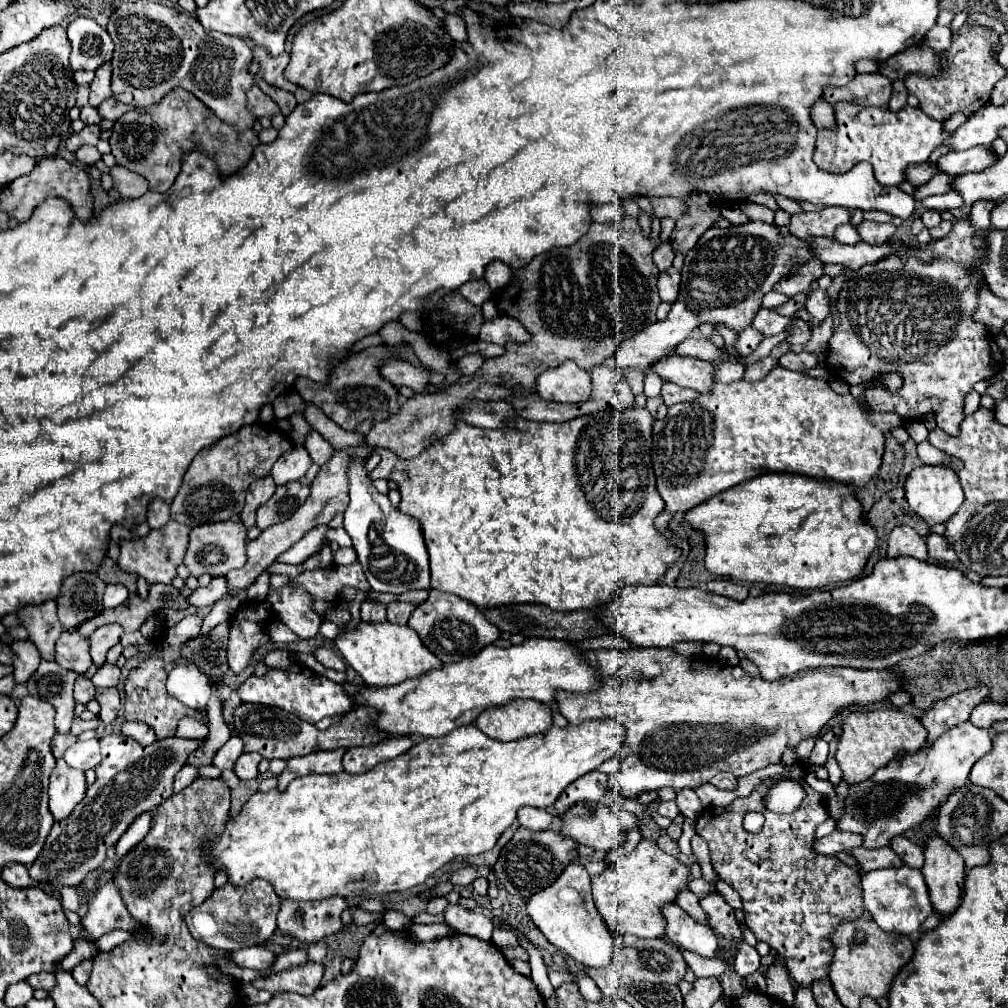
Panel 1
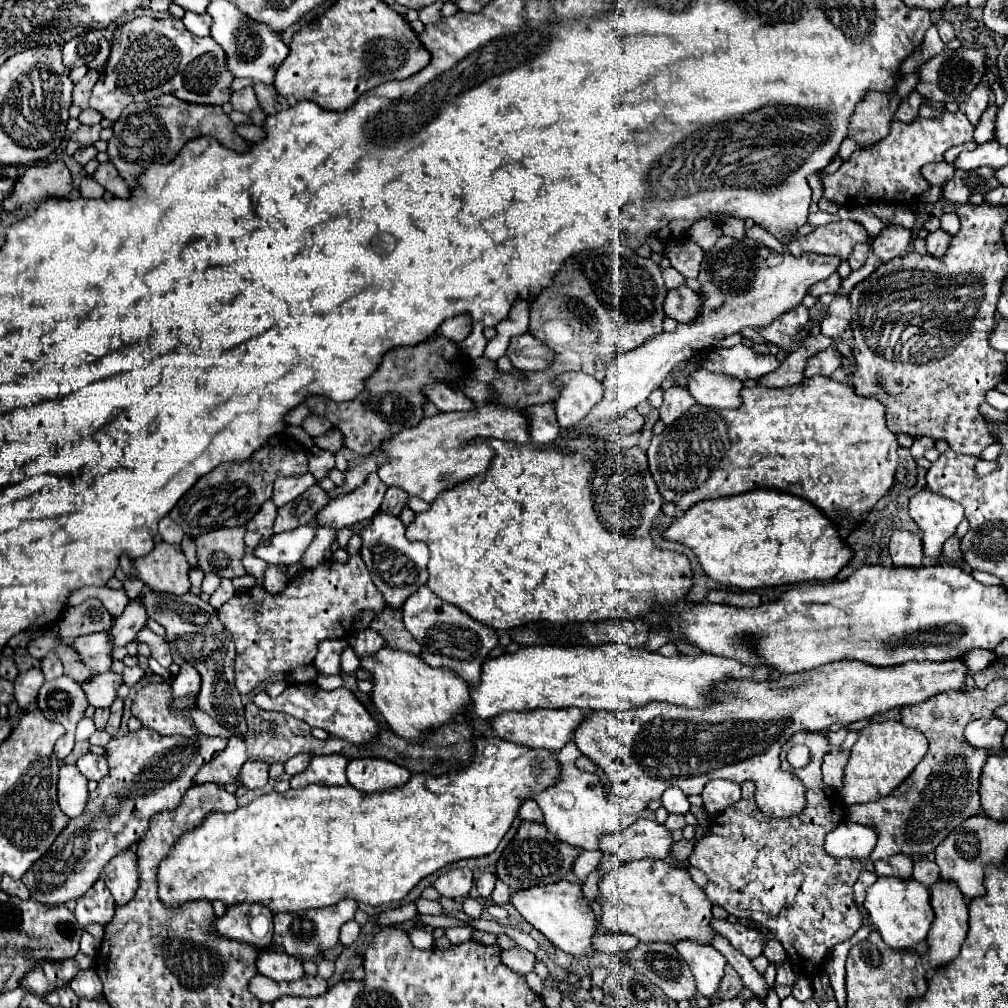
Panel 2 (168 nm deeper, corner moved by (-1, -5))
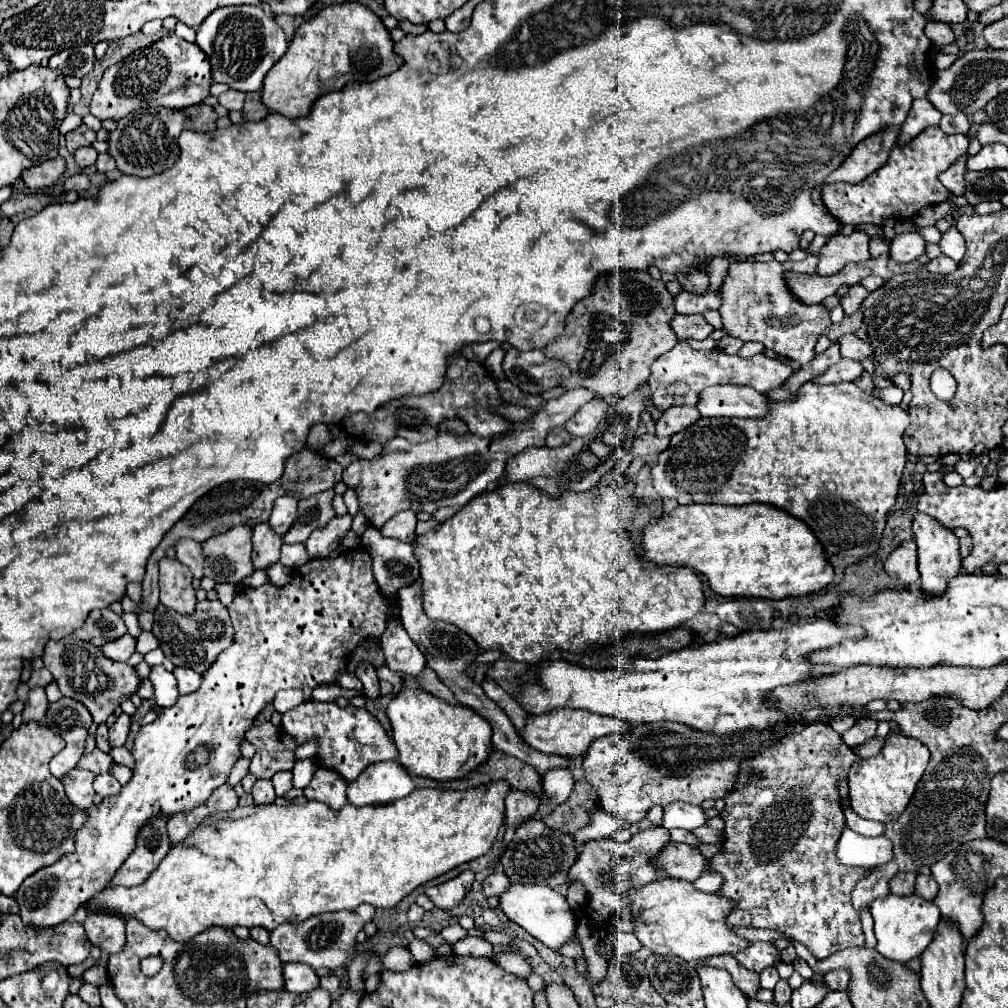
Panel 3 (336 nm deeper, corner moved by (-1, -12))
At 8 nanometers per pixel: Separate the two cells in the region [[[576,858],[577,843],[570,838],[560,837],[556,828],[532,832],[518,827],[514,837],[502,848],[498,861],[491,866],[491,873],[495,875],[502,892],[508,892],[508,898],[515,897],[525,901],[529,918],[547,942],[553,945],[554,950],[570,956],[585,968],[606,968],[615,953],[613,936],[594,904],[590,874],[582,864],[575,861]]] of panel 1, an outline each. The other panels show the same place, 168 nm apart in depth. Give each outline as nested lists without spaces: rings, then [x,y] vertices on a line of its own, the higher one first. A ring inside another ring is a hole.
[[[518,827],[514,837],[502,848],[498,861],[491,866],[491,873],[495,875],[502,892],[508,892],[508,898],[515,897],[527,901],[534,894],[548,889],[576,858],[577,843],[570,838],[560,837],[556,828],[532,832]]]
[[[577,861],[566,866],[560,877],[525,901],[527,914],[554,950],[570,956],[577,963],[590,968],[606,968],[615,953],[613,936],[597,910],[591,888],[591,877]]]

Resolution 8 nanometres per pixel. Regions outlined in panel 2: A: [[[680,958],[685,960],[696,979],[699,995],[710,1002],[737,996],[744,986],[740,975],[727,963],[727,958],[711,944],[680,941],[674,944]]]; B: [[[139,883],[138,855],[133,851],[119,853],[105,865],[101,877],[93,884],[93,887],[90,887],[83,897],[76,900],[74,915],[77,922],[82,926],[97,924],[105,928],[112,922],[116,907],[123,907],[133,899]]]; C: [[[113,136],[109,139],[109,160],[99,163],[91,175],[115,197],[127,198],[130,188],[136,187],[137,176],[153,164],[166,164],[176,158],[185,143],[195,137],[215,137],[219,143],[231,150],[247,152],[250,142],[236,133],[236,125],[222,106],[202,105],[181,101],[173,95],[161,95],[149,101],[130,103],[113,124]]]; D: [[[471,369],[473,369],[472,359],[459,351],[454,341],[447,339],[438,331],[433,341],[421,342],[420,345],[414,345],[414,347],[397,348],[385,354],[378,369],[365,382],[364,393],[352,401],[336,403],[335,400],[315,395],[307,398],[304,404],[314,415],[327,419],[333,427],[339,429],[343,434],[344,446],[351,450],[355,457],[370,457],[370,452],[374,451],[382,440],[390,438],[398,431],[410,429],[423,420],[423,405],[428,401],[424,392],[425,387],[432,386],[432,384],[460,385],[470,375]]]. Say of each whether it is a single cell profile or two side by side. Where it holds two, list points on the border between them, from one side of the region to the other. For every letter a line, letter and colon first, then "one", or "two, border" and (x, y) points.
A: two, border (728, 964), (724, 967), (723, 976), (719, 983), (719, 998)
B: two, border (99, 878), (104, 882), (116, 906)
C: two, border (109, 162), (118, 174), (130, 187)
D: one

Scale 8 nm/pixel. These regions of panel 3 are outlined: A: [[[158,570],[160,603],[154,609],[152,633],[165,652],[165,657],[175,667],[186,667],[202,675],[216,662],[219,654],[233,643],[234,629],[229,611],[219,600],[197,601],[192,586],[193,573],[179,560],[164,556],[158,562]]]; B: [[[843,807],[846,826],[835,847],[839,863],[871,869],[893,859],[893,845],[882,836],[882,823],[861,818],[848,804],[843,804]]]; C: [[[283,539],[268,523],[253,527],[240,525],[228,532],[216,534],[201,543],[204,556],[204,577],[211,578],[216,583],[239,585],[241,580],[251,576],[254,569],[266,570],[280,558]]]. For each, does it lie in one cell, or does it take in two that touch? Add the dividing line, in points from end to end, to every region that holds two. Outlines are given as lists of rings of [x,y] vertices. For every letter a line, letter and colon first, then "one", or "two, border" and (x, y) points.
A: two, border (197, 601), (194, 610), (187, 614), (179, 613), (175, 609), (160, 604)
B: two, border (846, 826), (859, 833), (881, 835)
C: two, border (252, 527), (250, 538), (251, 561), (254, 568)

